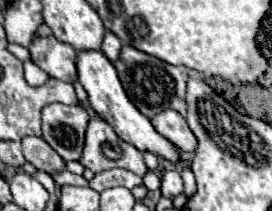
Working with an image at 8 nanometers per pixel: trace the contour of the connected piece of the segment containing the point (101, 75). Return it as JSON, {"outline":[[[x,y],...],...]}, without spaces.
{"outline":[[[92,49],[78,51],[76,69],[78,69],[78,81],[86,89],[92,109],[118,133],[118,137],[122,137],[126,143],[134,145],[140,151],[152,151],[154,155],[160,155],[172,163],[178,161],[178,153],[176,153],[174,145],[152,127],[148,117],[144,117],[142,113],[138,113],[138,109],[134,109],[132,101],[126,97],[126,93],[122,89],[122,83],[118,81],[118,73],[116,73],[114,65],[108,61],[108,57],[102,51],[92,51]]]}

